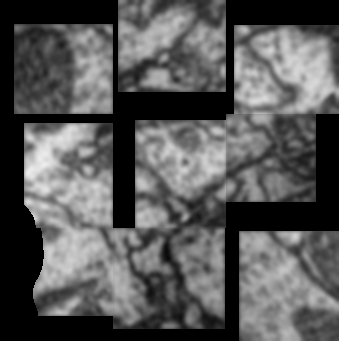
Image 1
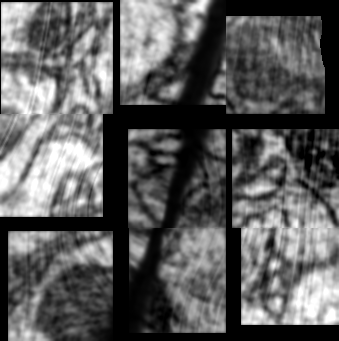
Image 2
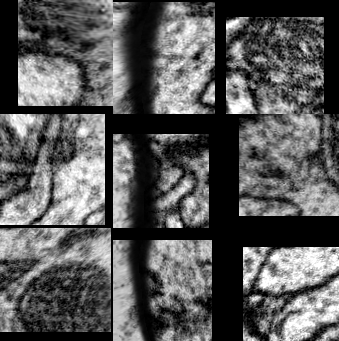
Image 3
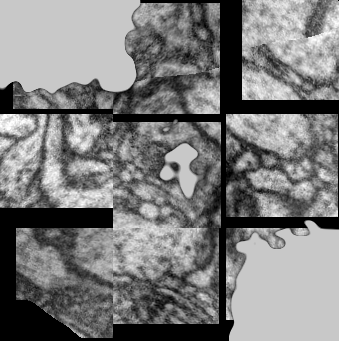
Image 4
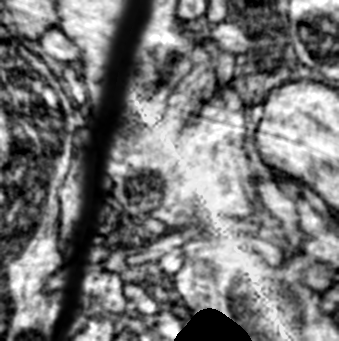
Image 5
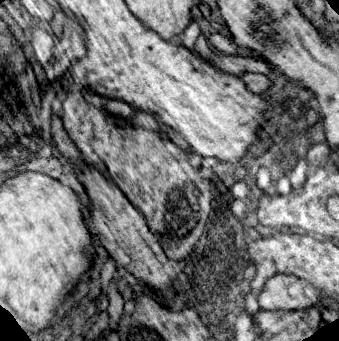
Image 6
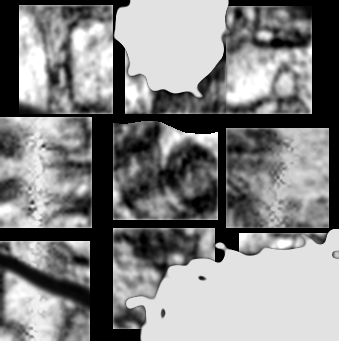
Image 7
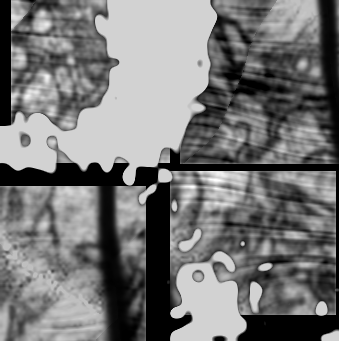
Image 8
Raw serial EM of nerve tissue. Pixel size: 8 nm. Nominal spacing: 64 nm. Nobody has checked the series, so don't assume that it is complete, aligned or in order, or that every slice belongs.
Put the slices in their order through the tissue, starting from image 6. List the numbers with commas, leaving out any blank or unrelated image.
6, 8, 5, 4, 7, 1, 3, 2

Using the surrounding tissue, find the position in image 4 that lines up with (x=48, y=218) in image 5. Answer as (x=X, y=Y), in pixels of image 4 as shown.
(x=93, y=286)

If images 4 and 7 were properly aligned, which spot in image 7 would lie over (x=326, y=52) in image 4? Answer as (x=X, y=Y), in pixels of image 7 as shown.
(x=93, y=42)

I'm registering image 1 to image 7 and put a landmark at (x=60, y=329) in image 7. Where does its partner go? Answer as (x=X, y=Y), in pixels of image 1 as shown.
(x=266, y=84)

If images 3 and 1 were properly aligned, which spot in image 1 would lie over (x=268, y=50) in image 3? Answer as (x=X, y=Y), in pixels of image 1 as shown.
(x=324, y=255)

